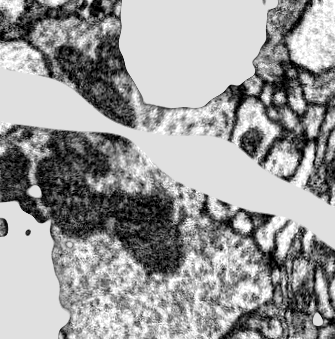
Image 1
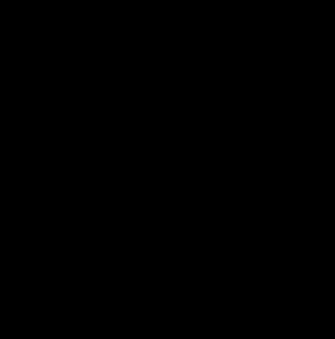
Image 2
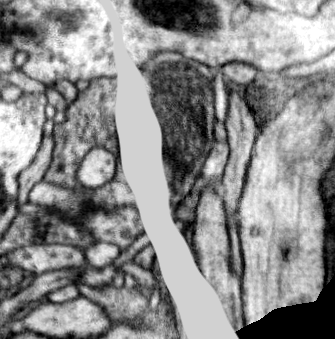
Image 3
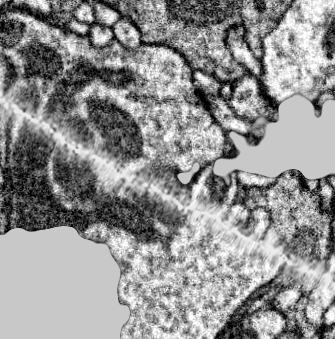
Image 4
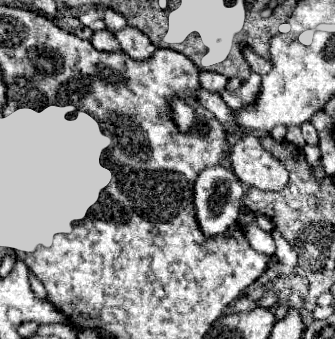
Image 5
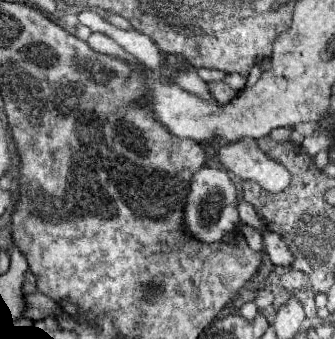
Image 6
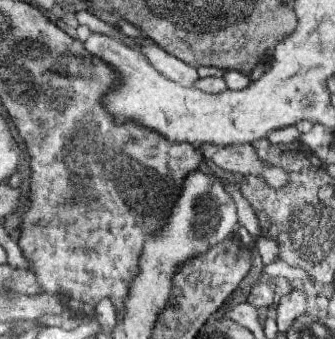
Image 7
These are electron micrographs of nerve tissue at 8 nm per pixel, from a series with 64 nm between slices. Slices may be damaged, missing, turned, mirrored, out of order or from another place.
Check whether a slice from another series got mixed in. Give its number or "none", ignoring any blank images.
3

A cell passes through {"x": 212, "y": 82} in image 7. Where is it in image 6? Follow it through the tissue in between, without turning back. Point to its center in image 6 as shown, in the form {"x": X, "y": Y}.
{"x": 221, "y": 91}

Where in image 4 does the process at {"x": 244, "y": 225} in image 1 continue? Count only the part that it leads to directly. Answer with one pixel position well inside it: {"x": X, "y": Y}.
{"x": 238, "y": 215}

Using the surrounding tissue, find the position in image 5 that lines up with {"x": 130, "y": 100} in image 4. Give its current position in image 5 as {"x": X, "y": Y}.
{"x": 137, "y": 104}

